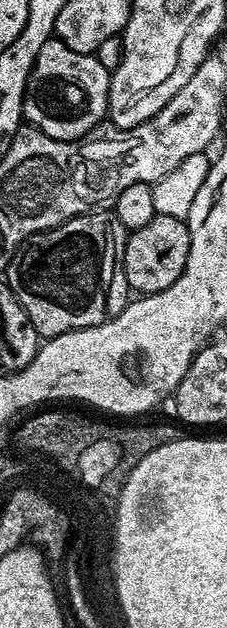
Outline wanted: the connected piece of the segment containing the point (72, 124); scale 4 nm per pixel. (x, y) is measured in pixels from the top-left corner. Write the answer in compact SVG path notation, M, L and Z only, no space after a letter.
M57 38L40 46L22 99L25 123L39 128L48 138L78 140L103 123L108 116L111 69L100 66L97 55L77 52Z

